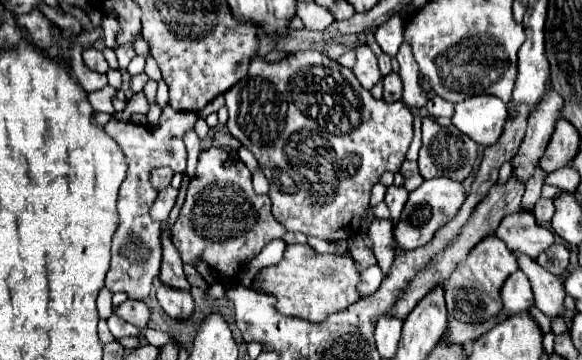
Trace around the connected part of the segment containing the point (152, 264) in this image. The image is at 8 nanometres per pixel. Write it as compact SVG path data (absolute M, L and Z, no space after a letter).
M166 104L158 126L120 122L114 118L110 118L110 122L104 126L104 132L118 142L128 162L128 172L120 186L120 196L118 196L120 224L112 240L112 262L106 274L106 288L110 288L112 292L126 292L134 300L144 300L150 294L152 280L160 272L160 258L162 258L162 246L160 246L162 224L152 222L148 214L148 208L156 198L156 190L152 190L150 186L150 170L154 166L170 166L172 170L186 170L186 148L182 138L188 130L194 128L196 120L198 120L196 112L190 114L176 112L170 108L170 104Z

